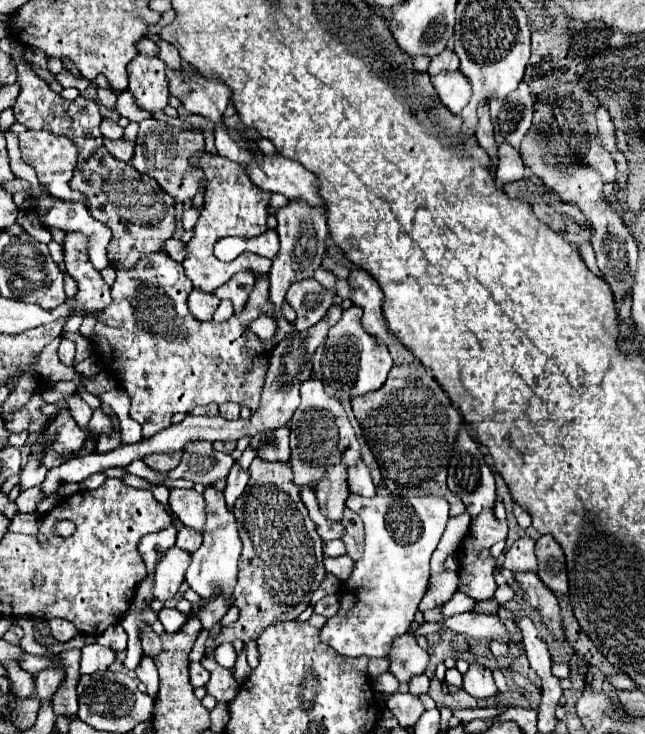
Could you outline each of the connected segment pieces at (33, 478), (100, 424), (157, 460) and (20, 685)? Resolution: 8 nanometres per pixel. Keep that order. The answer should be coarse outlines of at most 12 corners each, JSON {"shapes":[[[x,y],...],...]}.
{"shapes":[[[31,453],[19,477],[21,491],[37,487],[47,469]],[[101,409],[93,411],[89,429],[93,435],[109,435],[113,423]],[[181,451],[167,455],[147,455],[145,465],[165,473],[179,465]],[[21,667],[7,669],[13,693],[27,697],[33,693],[33,675]]]}

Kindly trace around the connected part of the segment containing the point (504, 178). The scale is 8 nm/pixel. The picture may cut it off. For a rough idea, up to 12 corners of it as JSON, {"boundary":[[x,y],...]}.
{"boundary":[[511,145],[499,147],[497,185],[523,179],[525,165]]}

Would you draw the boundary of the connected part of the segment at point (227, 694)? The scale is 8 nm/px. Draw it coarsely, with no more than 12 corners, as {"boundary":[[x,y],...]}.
{"boundary":[[213,657],[201,665],[211,673],[207,693],[219,703],[235,698],[240,685]]}

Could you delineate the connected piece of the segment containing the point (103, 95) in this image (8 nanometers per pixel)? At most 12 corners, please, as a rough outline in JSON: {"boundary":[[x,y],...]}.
{"boundary":[[99,89],[101,105],[115,111],[117,95],[109,89]]}

